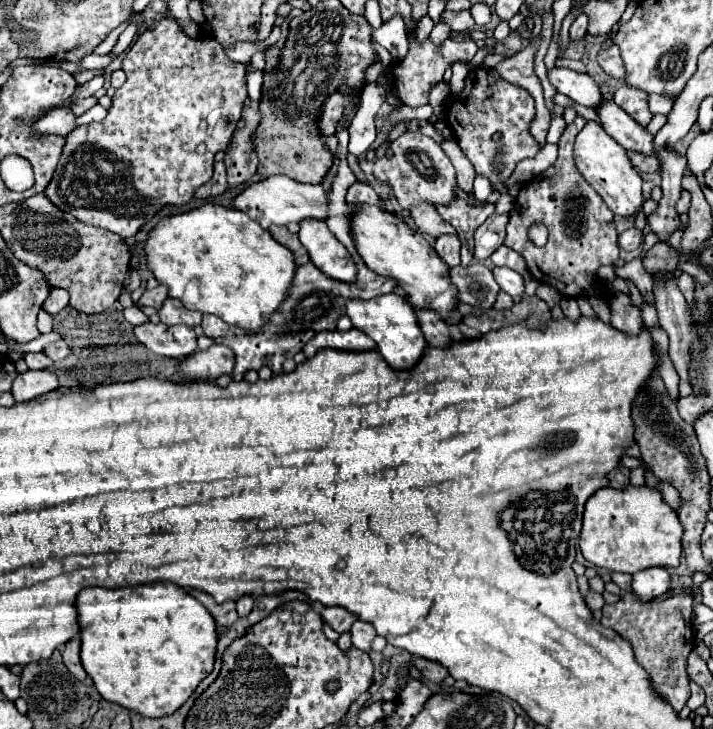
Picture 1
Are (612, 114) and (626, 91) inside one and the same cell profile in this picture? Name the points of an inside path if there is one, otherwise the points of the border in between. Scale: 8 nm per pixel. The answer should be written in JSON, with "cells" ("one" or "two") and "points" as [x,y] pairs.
{"cells":"two","points":[[613,100],[634,121],[637,121],[638,125],[646,128]]}

